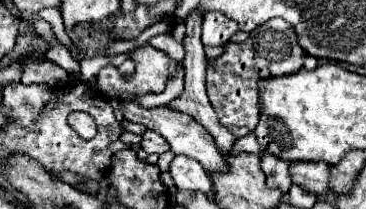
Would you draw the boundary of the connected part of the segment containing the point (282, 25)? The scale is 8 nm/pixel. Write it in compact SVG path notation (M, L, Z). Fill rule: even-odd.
M271 19L269 23L259 25L247 41L243 43L227 43L225 53L221 57L207 61L207 95L219 117L219 121L235 135L249 135L259 123L259 91L257 81L267 77L291 75L303 67L305 51L297 43L297 35L293 27L283 19Z

